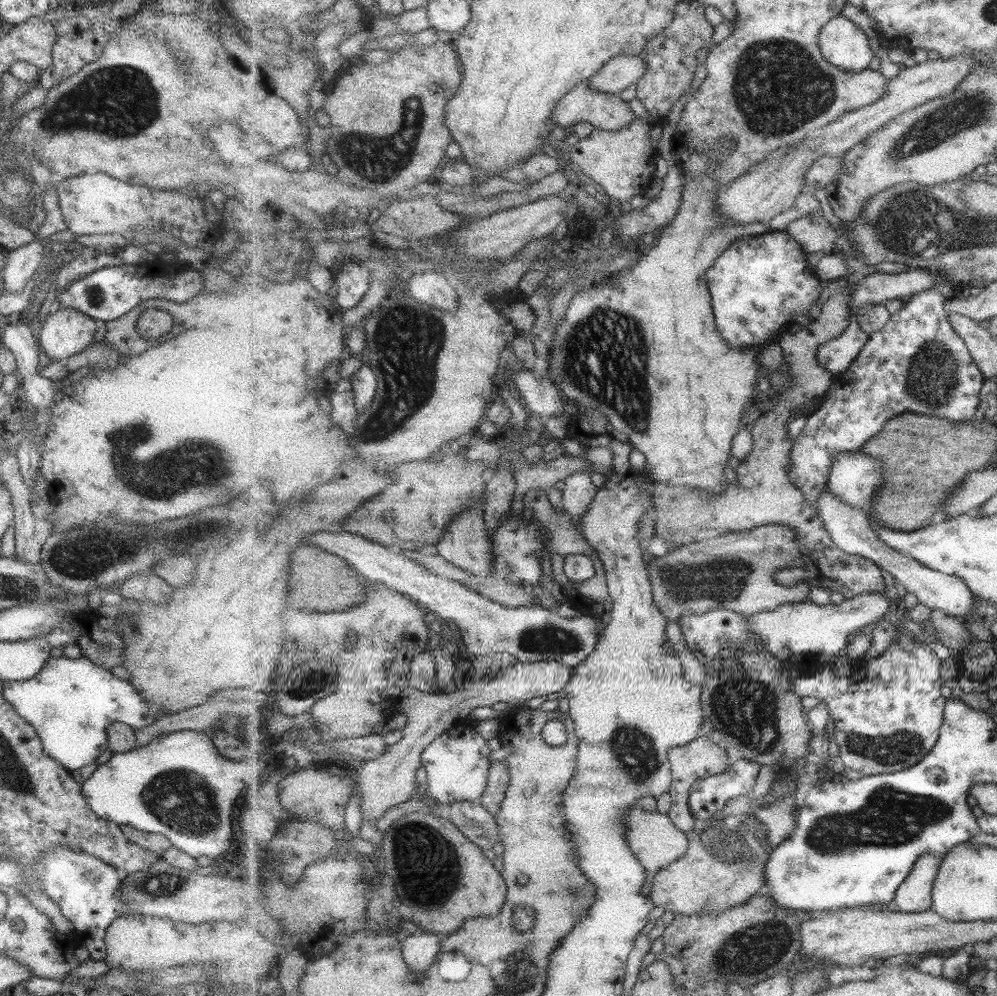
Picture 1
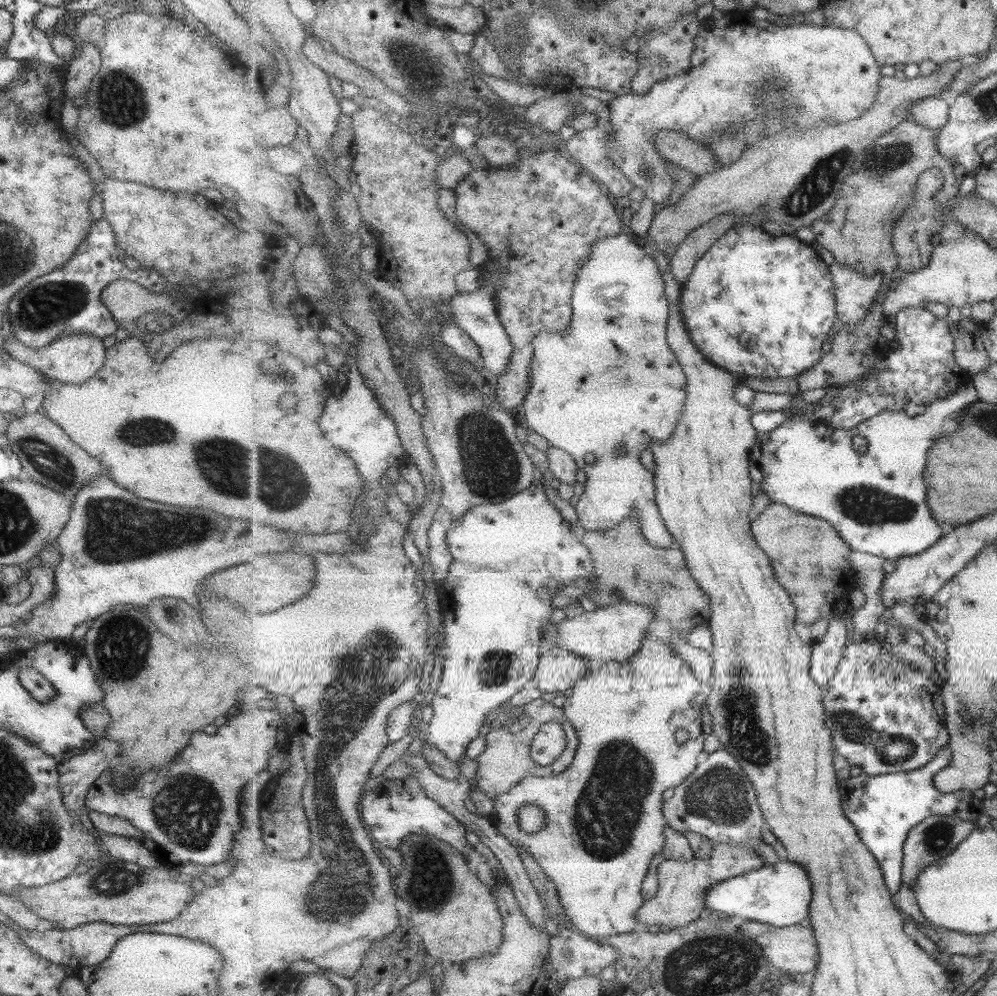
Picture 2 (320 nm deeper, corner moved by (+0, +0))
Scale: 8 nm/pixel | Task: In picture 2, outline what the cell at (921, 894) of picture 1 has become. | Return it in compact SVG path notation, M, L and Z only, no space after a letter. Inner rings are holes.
M933 815L921 821L920 825L914 826L909 831L904 846L904 869L903 880L911 888L914 887L918 876L927 866L933 865L935 860L941 860L949 856L957 846L962 844L972 833L979 822L968 821L961 817L948 817L947 815Z

